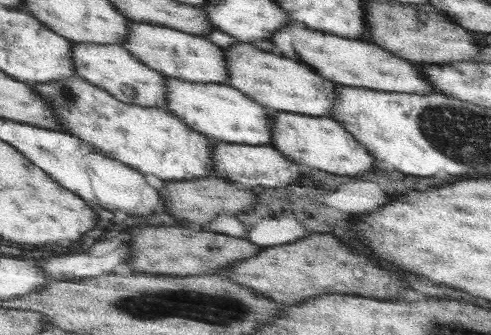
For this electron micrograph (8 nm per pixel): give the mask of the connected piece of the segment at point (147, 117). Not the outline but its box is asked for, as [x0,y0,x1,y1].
[35,76,217,180]

